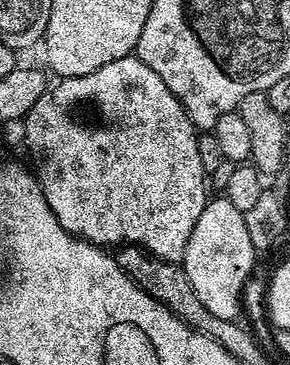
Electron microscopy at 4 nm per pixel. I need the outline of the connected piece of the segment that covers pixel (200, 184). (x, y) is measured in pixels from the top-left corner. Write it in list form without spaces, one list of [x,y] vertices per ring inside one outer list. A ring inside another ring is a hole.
[[[135,56],[111,60],[111,64],[103,64],[103,68],[95,68],[95,72],[87,72],[87,76],[75,76],[74,78],[63,78],[54,81],[46,90],[43,96],[31,108],[31,112],[25,119],[25,140],[24,149],[29,149],[29,154],[33,157],[32,173],[35,175],[39,188],[43,188],[43,196],[55,212],[59,224],[77,238],[84,242],[94,242],[102,248],[117,248],[122,244],[131,246],[141,246],[146,254],[153,254],[157,258],[162,258],[168,262],[180,263],[187,252],[187,240],[191,240],[191,231],[199,221],[199,212],[203,212],[207,195],[207,175],[203,168],[203,160],[199,160],[199,144],[197,143],[199,131],[193,125],[193,121],[187,116],[183,104],[163,84],[163,79],[143,64]]]

